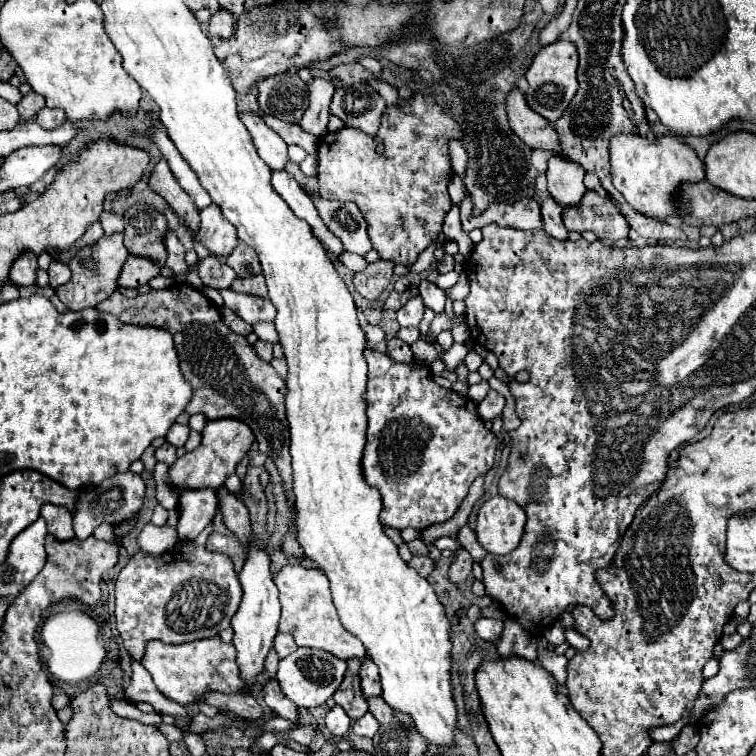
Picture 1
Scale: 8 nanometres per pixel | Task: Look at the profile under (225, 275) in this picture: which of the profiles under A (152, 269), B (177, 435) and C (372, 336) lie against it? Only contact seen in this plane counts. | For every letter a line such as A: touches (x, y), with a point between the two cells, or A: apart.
A: apart
B: apart
C: apart

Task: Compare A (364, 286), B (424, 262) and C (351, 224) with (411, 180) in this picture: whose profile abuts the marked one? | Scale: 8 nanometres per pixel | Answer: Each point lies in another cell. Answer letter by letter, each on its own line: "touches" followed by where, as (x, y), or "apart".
A: touches (388, 260)
B: touches (420, 253)
C: touches (360, 212)

